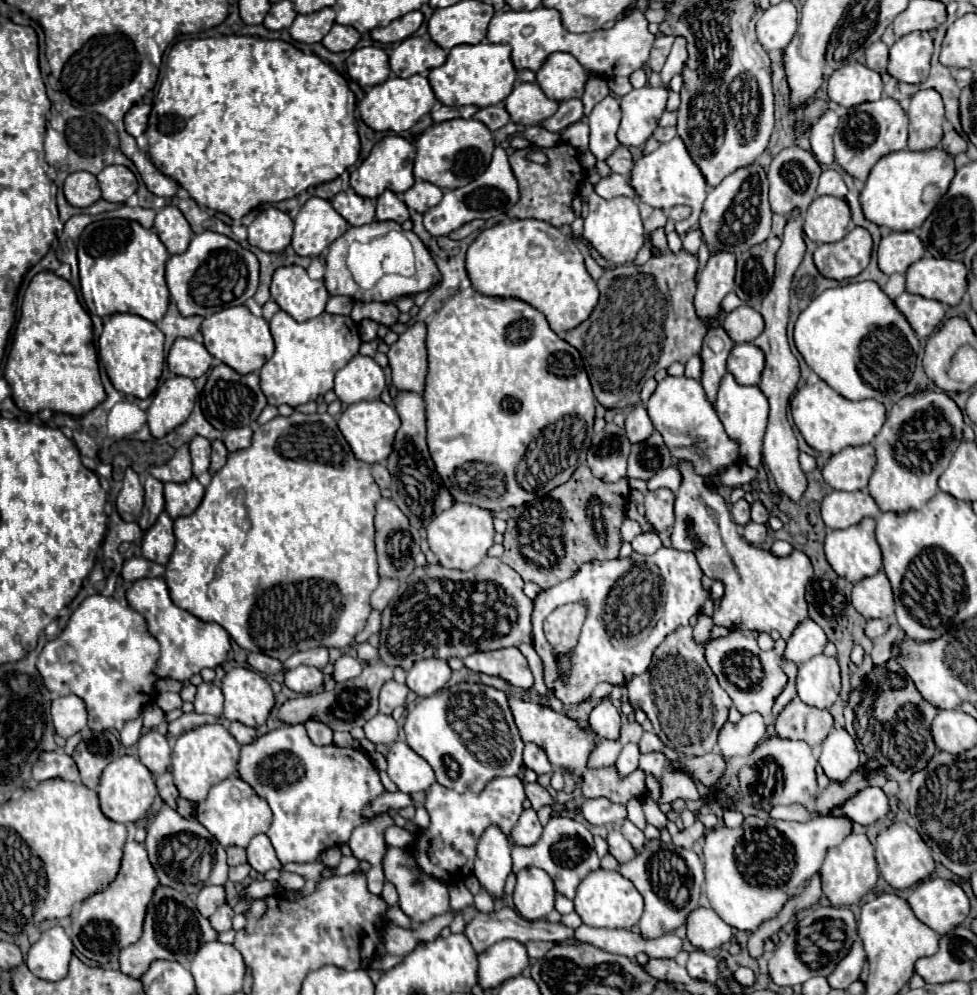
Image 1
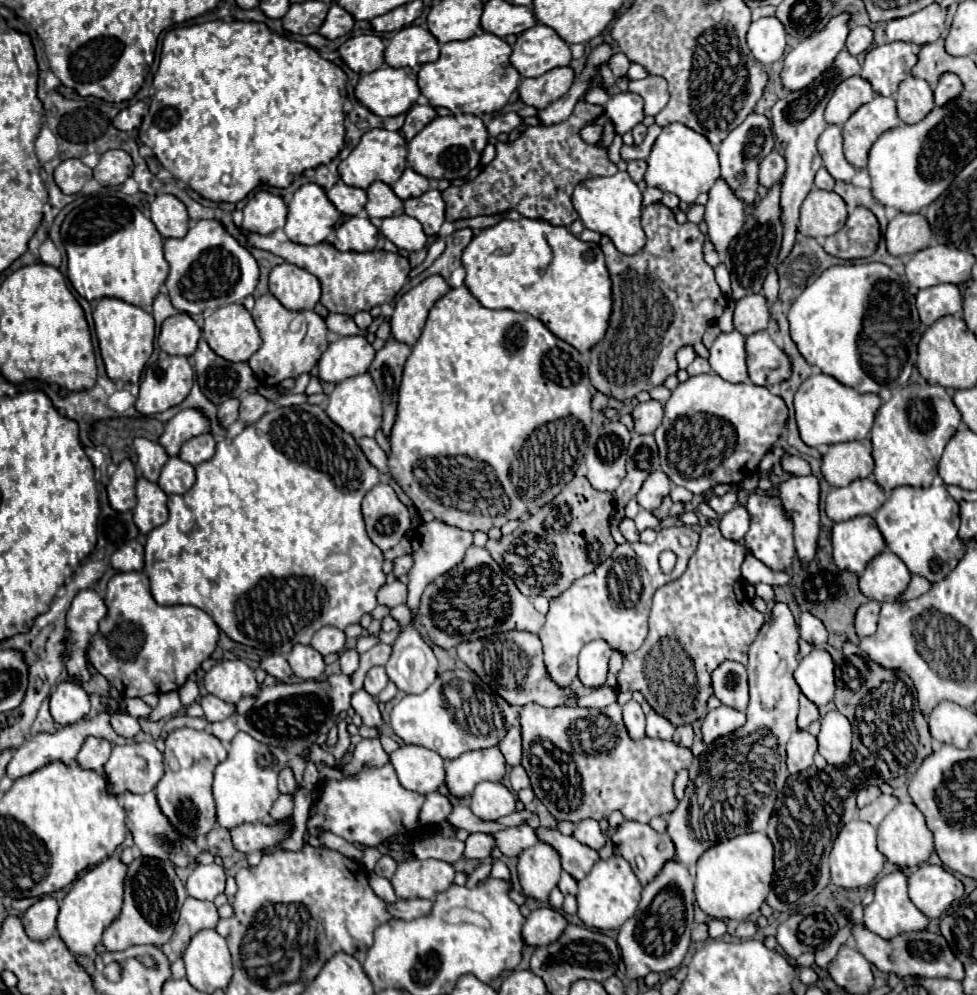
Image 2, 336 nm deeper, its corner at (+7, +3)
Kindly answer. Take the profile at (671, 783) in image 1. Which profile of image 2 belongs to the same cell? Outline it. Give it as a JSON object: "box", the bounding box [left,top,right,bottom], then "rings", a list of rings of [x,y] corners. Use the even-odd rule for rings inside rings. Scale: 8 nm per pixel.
{"box":[674,726,694,748],"rings":[[[682,726],[682,728],[676,728],[674,732],[674,744],[678,746],[684,746],[684,748],[690,748],[694,742],[694,732],[692,732],[692,726]]]}

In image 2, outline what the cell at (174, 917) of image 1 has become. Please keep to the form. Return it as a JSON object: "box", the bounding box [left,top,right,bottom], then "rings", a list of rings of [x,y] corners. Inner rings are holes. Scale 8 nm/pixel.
{"box":[102,856,186,952],"rings":[[[136,856],[126,874],[122,914],[114,924],[110,924],[110,928],[106,928],[102,936],[104,948],[108,952],[120,952],[138,944],[164,946],[174,934],[174,926],[178,922],[180,908],[186,896],[186,888],[176,876],[172,864],[162,864],[162,860],[146,860],[144,856]]]}

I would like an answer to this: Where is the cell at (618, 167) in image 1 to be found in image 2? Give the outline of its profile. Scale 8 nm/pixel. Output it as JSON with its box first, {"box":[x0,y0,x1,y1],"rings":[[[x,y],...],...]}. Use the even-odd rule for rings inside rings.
{"box":[626,160,646,182],"rings":[[[632,160],[632,162],[628,162],[628,170],[626,172],[630,174],[630,178],[634,182],[640,182],[644,178],[644,172],[646,172],[646,162],[644,160]]]}

